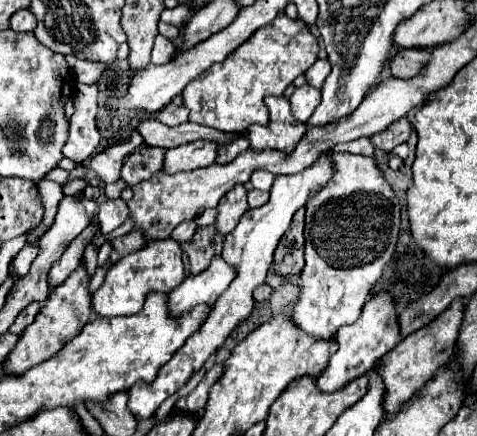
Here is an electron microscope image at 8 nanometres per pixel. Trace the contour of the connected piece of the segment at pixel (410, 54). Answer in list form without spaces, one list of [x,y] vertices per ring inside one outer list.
[[[411,48],[401,50],[395,56],[391,56],[391,74],[393,78],[413,78],[419,74],[419,70],[427,64],[431,54],[423,48]]]

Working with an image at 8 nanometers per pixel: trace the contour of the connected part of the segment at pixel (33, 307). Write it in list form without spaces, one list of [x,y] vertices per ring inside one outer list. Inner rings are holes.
[[[33,302],[33,304],[29,304],[23,312],[19,312],[19,316],[15,318],[15,322],[13,322],[13,326],[9,328],[9,332],[13,332],[13,334],[17,334],[17,336],[21,336],[23,334],[23,330],[35,320],[35,316],[37,316],[37,312],[39,312],[39,304],[37,302]]]

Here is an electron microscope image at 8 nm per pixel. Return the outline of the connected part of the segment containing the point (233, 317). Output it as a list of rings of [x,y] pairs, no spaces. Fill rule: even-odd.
[[[321,156],[315,164],[305,168],[299,174],[291,176],[277,176],[271,188],[271,200],[265,206],[251,208],[243,214],[239,224],[235,226],[233,232],[225,236],[225,246],[223,246],[223,258],[235,266],[237,278],[231,282],[231,286],[221,294],[221,298],[213,304],[213,312],[205,320],[199,332],[195,332],[185,346],[159,370],[157,378],[151,384],[133,384],[129,390],[129,410],[135,414],[135,418],[145,420],[155,414],[155,410],[161,406],[163,400],[167,400],[171,394],[175,394],[201,366],[203,362],[215,354],[219,346],[229,338],[229,334],[253,312],[253,290],[265,282],[265,276],[269,272],[269,266],[273,262],[273,252],[281,240],[281,236],[287,232],[293,214],[305,206],[307,198],[317,192],[329,178],[333,176],[331,168],[331,156]]]

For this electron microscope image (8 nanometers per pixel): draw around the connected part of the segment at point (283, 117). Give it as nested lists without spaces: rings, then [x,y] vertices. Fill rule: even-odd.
[[[271,96],[265,100],[269,108],[269,124],[267,126],[251,126],[249,128],[249,142],[253,150],[281,150],[291,152],[295,144],[303,138],[307,124],[293,118],[289,100],[285,96]]]

